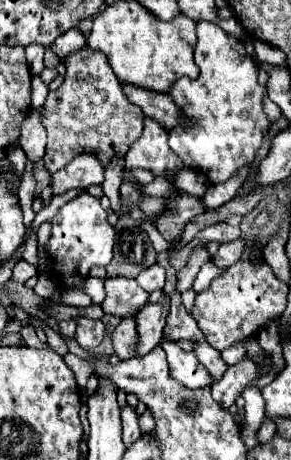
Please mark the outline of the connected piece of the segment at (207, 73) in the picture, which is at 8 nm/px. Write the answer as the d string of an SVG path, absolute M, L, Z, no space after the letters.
M207 22L197 24L195 64L201 70L199 78L197 80L183 78L175 84L175 88L171 88L171 96L173 96L175 104L179 104L183 118L187 122L193 122L193 126L183 120L183 124L179 128L175 128L175 132L169 134L169 146L175 154L179 154L179 158L189 168L195 168L195 170L203 172L205 176L209 176L211 184L219 184L219 182L225 182L227 178L231 178L243 164L247 164L255 158L255 154L267 134L267 128L269 128L269 120L265 118L263 102L261 102L267 90L265 90L265 86L259 86L259 66L245 52L243 42L229 36L227 32L223 32L217 24L207 24Z

